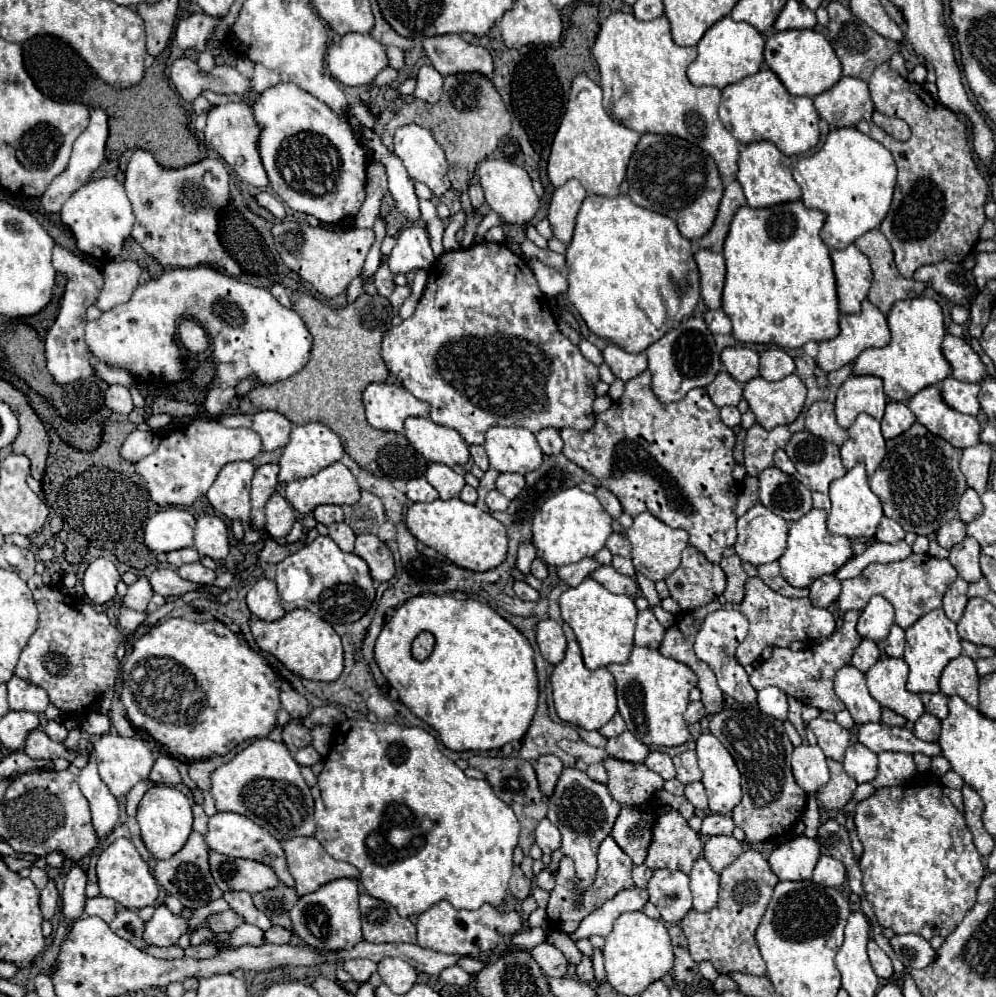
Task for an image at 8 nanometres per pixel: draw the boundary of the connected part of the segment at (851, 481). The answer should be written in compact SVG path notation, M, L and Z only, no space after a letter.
M857 464L843 478L833 480L829 488L829 496L831 496L831 512L827 516L827 528L831 534L839 534L847 538L873 538L875 536L875 530L883 518L883 508L881 508L879 498L869 488L865 466Z

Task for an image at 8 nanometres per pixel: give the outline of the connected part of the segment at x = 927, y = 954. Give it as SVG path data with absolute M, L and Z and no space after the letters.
M919 934L893 936L891 946L893 946L897 958L905 966L913 966L913 968L927 968L935 960L935 954L937 954L931 948L931 944L925 938L921 938Z

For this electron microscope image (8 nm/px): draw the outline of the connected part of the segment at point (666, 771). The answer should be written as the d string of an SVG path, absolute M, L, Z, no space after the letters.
M659 750L649 752L649 756L645 758L643 764L645 764L649 770L657 772L663 780L675 778L675 766L673 766L673 762L671 762L671 756L665 754L665 752L659 752Z

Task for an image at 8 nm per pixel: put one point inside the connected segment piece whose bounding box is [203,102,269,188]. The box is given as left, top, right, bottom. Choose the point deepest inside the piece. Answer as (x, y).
(232, 132)

